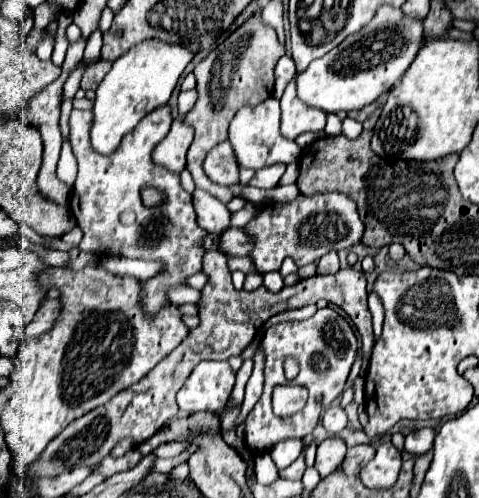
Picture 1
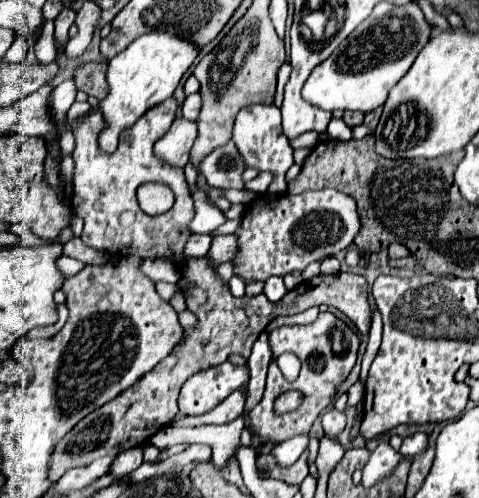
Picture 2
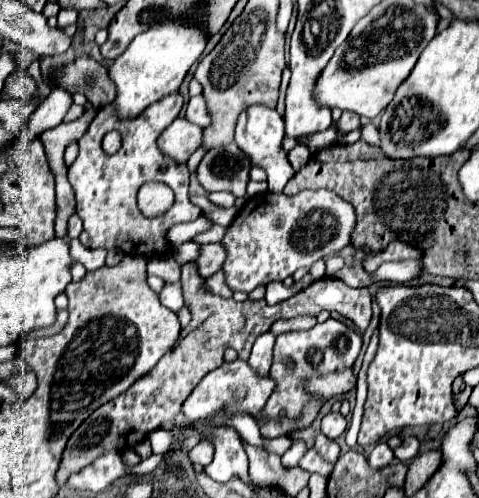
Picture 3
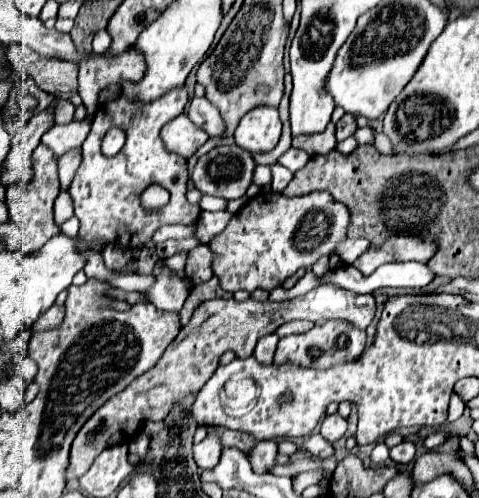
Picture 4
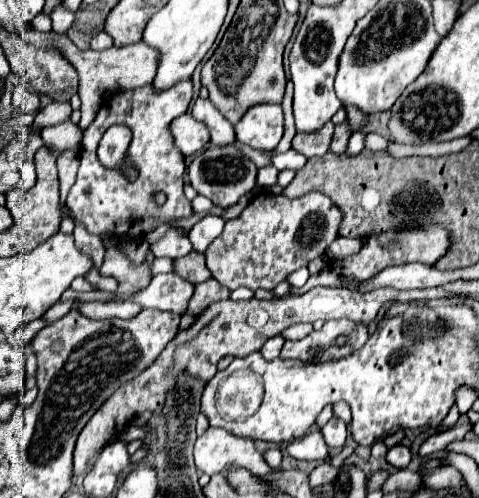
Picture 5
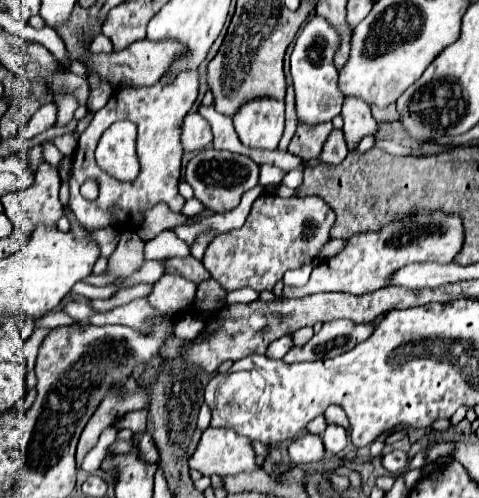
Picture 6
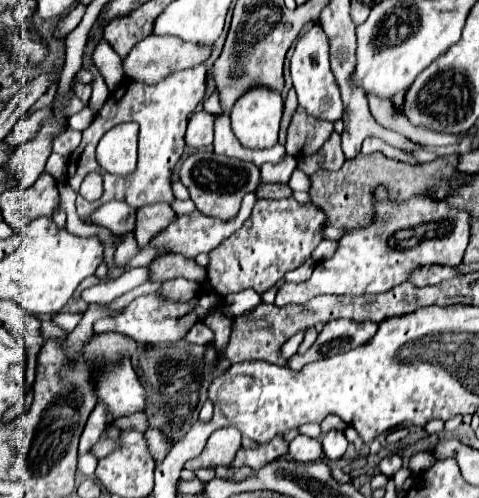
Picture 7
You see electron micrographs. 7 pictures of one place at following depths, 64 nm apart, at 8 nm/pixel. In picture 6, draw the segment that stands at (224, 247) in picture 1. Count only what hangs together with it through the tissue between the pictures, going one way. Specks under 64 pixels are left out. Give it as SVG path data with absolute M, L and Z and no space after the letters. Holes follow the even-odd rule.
M186 256L186 258L168 258L164 260L164 272L166 274L178 274L190 282L204 282L208 280L208 270L204 268L202 262L198 262L194 256Z

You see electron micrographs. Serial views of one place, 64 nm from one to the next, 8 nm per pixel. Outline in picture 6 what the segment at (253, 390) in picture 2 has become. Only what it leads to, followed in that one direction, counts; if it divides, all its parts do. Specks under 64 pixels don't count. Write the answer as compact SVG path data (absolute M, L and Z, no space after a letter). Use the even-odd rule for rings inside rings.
M284 336L284 338L280 338L280 340L274 340L272 342L272 348L268 348L268 358L284 358L286 356L286 352L290 350L294 346L294 342L292 342L292 336Z

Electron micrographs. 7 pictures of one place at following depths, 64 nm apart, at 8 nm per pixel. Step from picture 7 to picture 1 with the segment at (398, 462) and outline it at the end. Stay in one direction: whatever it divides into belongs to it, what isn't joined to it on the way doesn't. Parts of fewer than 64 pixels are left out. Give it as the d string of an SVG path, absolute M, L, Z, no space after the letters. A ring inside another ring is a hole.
M432 428L416 430L416 432L406 436L404 450L408 454L412 454L412 456L420 456L420 454L424 454L424 452L428 452L432 448L432 440L434 440L434 430Z

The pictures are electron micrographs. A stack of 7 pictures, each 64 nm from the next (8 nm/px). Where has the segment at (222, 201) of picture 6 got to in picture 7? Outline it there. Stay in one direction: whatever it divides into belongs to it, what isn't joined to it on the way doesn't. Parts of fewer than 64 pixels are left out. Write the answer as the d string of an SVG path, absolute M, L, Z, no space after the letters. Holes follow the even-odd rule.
M194 152L190 154L180 168L180 182L190 190L190 200L196 204L196 210L204 216L232 220L236 218L242 198L246 192L254 192L260 184L260 168L228 156L218 156L214 152Z

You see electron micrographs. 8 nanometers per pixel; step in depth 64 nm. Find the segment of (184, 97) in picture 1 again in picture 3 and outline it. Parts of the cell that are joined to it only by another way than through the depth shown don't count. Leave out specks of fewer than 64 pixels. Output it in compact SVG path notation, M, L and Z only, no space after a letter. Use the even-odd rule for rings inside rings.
M194 96L194 98L190 98L188 108L186 108L186 118L188 118L190 122L198 124L200 128L206 128L206 124L212 122L204 96Z

